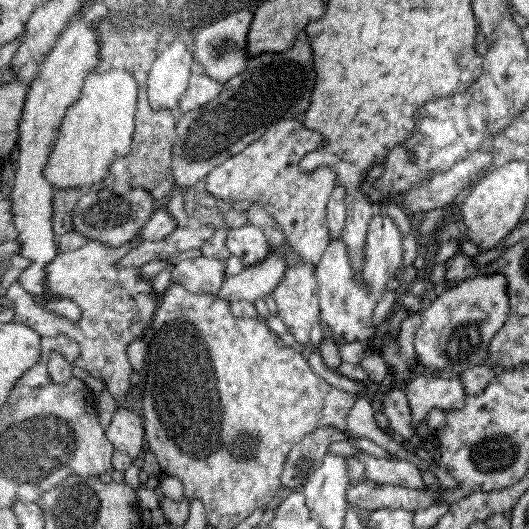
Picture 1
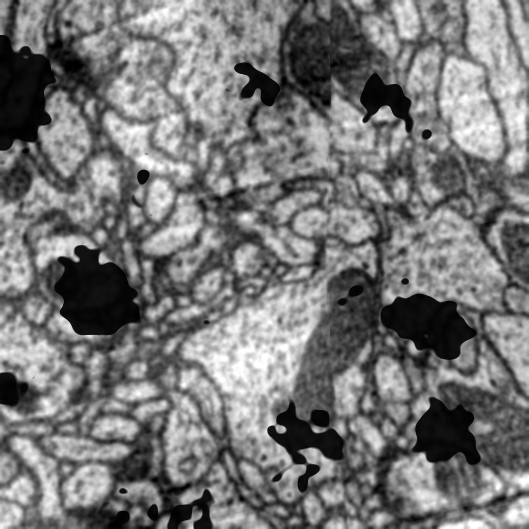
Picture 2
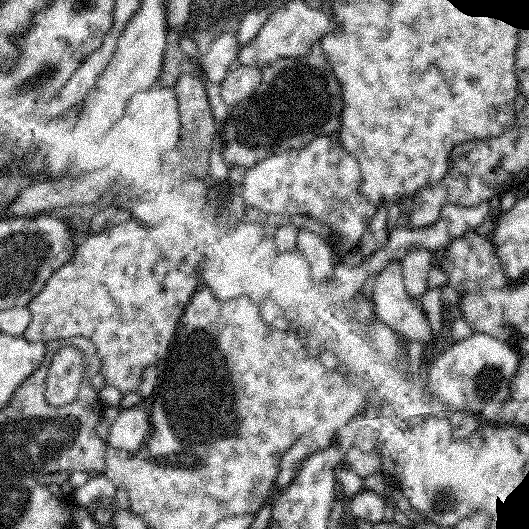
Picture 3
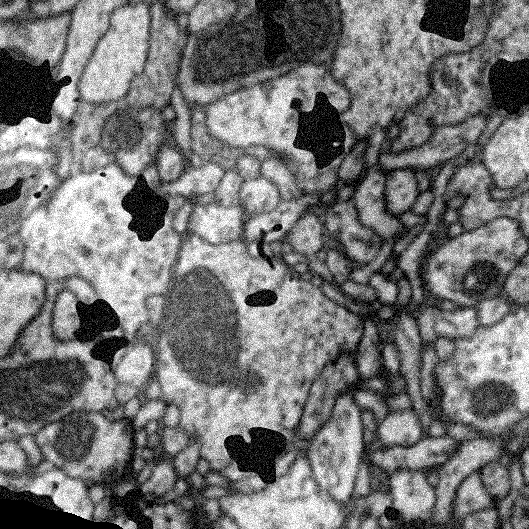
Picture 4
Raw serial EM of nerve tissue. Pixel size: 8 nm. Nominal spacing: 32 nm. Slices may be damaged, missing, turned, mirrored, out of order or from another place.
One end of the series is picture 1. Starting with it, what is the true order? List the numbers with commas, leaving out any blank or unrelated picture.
1, 4, 2, 3

